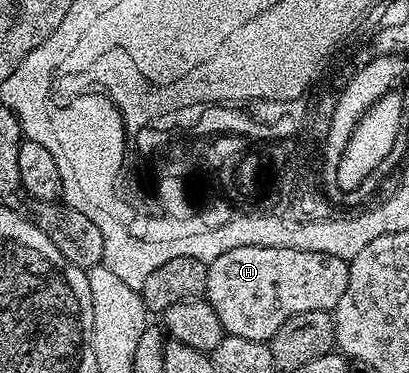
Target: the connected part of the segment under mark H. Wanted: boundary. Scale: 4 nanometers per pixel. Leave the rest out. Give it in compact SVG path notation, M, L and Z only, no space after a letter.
M233 248L225 256L217 256L207 267L205 300L217 312L224 331L233 336L245 336L245 340L270 343L272 336L297 312L314 310L334 311L337 300L349 284L349 265L344 259L329 256L325 252L297 252L297 248Z

